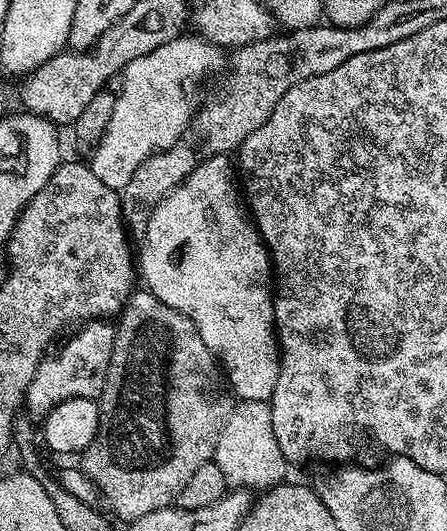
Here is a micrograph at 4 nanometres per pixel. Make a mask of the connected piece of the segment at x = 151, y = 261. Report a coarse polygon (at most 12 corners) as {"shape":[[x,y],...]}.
{"shape":[[237,168],[151,212],[137,272],[239,400],[279,377],[273,265]]}

